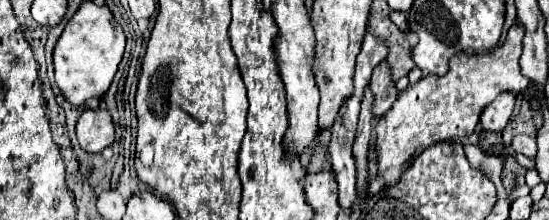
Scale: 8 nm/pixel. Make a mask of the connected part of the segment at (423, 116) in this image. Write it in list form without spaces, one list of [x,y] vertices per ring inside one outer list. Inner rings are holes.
[[[514,24],[508,30],[504,44],[488,52],[456,54],[450,60],[450,70],[446,76],[424,76],[398,94],[394,106],[376,122],[372,138],[372,148],[378,152],[378,176],[384,178],[386,186],[398,184],[402,172],[430,144],[472,136],[482,108],[488,106],[498,94],[506,90],[518,94],[528,88],[530,80],[522,76],[518,66],[522,54],[522,36],[524,28]]]

